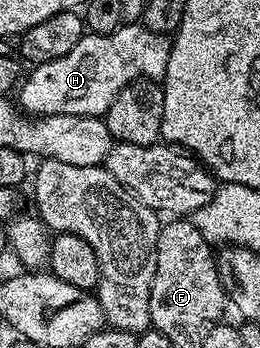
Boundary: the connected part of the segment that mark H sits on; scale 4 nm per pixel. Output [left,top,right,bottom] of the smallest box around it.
[16,24,170,118]

